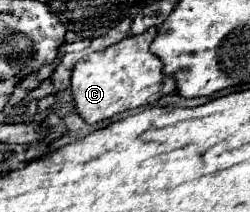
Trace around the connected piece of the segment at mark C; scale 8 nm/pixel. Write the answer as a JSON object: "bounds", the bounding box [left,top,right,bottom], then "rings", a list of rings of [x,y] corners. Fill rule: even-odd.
{"bounds":[70,27,176,123],"rings":[[[151,27],[142,34],[126,37],[116,45],[106,47],[104,51],[90,53],[74,65],[70,91],[74,95],[74,109],[82,119],[88,123],[98,123],[118,113],[154,103],[176,91],[176,81],[162,75],[162,61],[149,50],[157,32],[156,27]]]}

